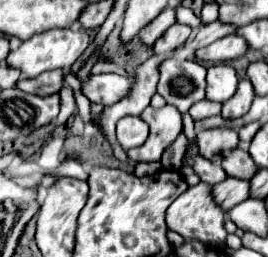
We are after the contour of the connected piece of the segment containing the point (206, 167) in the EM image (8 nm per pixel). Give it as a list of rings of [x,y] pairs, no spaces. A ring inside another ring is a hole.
[[[197,155],[197,157],[193,159],[193,165],[191,165],[191,167],[199,173],[199,177],[201,177],[205,183],[209,183],[211,186],[217,185],[217,183],[221,183],[221,181],[227,179],[227,173],[223,171],[221,165],[211,163],[209,159],[205,159],[205,157],[201,157],[201,155]]]

